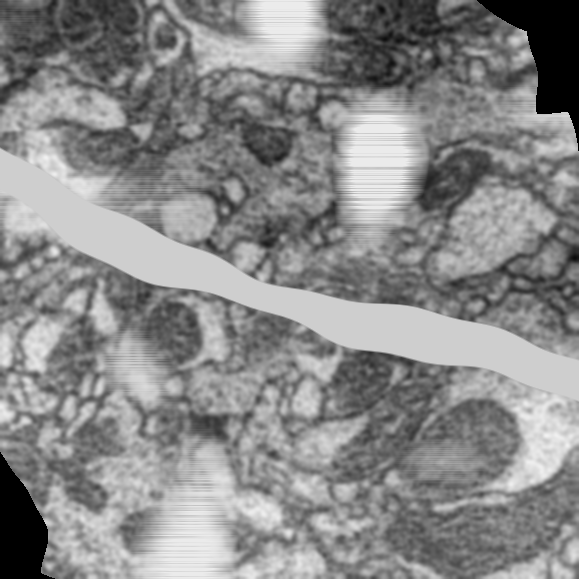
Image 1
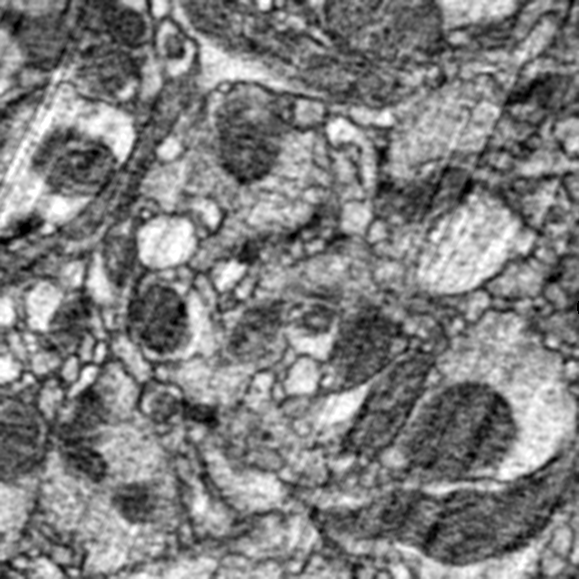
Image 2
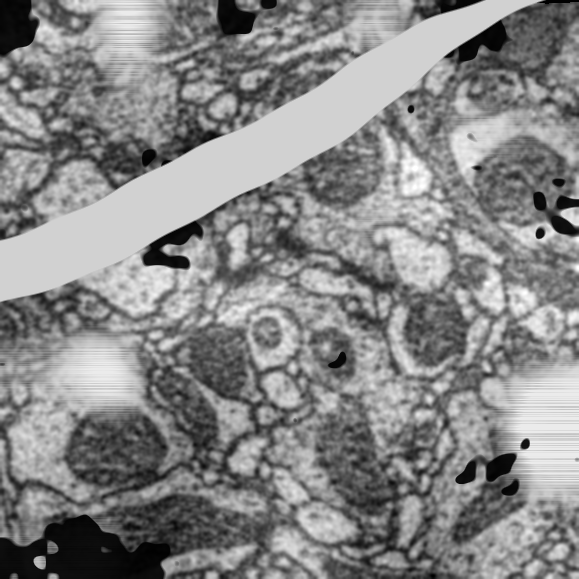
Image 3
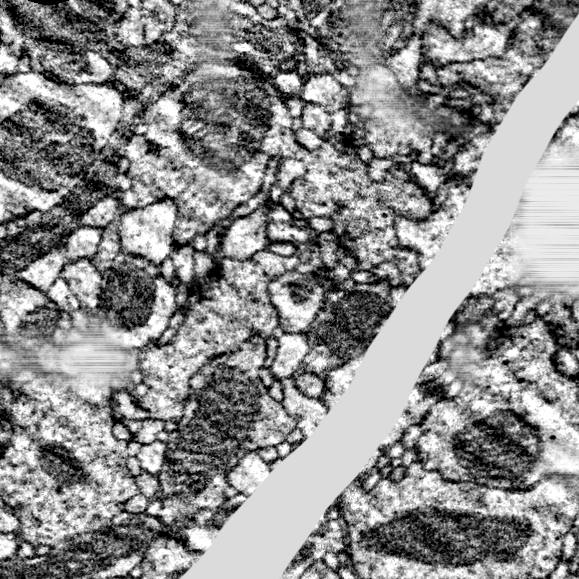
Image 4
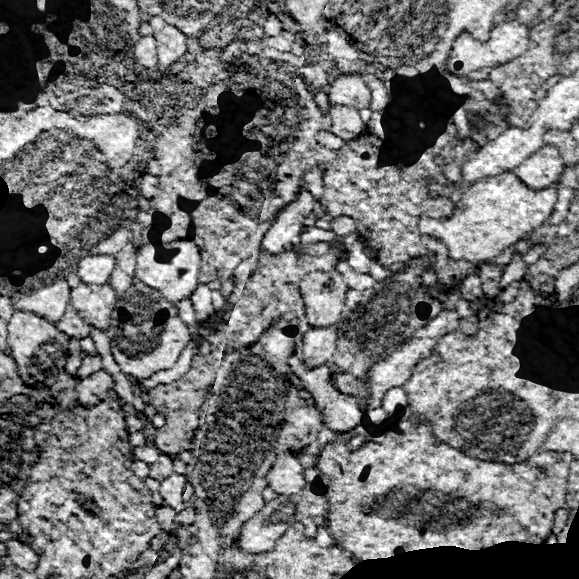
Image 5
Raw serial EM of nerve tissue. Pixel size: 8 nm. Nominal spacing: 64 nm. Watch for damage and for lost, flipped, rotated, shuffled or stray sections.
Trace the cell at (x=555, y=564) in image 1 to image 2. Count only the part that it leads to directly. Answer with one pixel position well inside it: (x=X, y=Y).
(x=551, y=567)

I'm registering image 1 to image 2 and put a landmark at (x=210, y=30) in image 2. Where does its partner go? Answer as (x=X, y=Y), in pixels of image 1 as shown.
(x=201, y=19)

